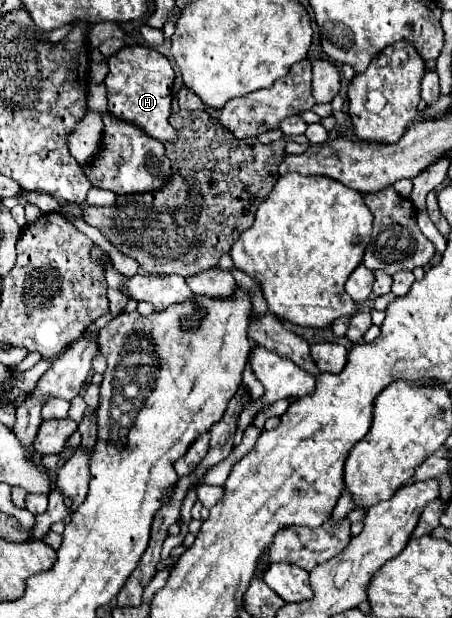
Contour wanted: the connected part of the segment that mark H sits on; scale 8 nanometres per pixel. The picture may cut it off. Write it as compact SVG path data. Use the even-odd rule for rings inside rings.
M124 47L108 59L108 75L104 79L108 95L108 111L112 117L140 127L146 135L166 143L176 141L178 135L170 127L170 103L172 103L172 83L174 69L170 61L150 47Z

